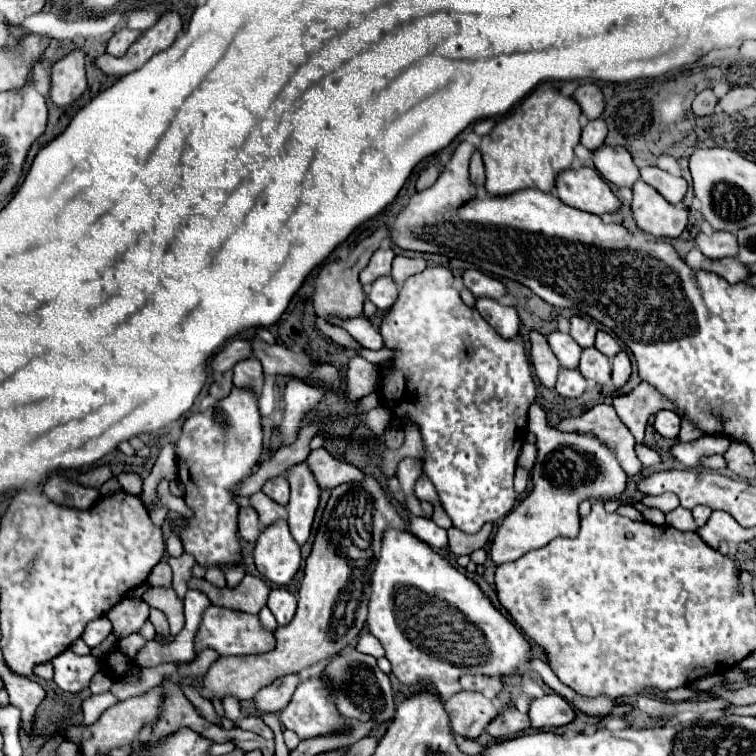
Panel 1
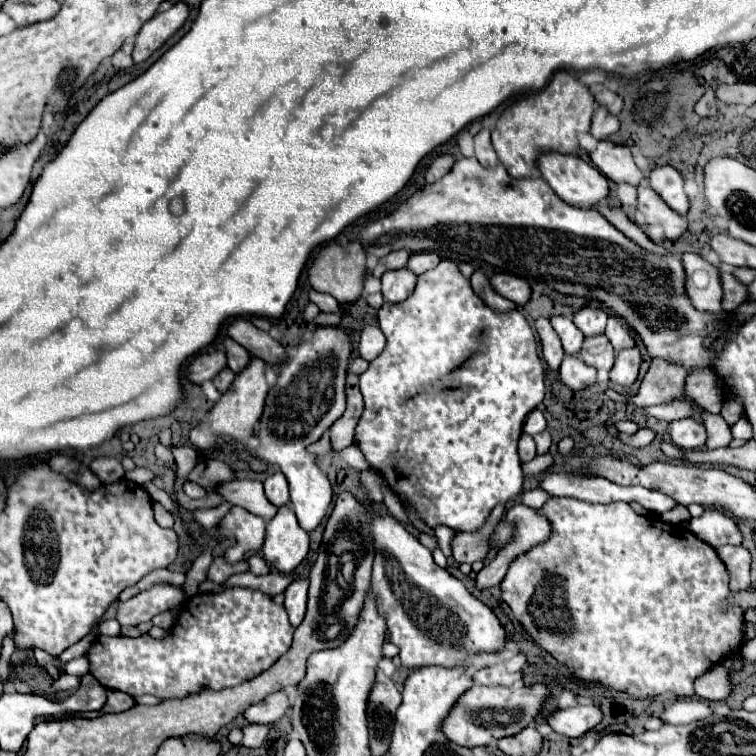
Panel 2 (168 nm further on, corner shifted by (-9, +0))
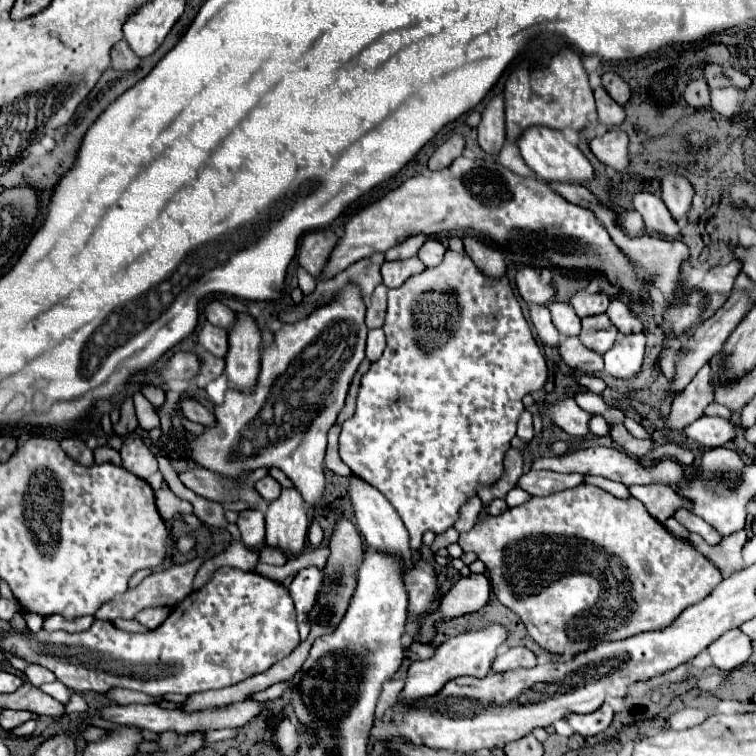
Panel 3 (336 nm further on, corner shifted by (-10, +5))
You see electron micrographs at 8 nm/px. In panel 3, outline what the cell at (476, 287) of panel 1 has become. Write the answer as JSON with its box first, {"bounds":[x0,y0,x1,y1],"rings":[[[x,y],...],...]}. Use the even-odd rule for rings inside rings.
{"bounds":[516,267,556,305],"rings":[[[522,267],[516,273],[516,287],[522,299],[530,305],[546,305],[556,295],[556,287],[552,283],[542,283],[538,271],[534,271],[532,267]]]}

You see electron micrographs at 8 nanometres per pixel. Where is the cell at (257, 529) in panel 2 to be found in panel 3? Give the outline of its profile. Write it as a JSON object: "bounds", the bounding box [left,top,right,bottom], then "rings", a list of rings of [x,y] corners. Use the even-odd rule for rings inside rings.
{"bounds":[236,509,264,547],"rings":[[[256,509],[242,511],[236,525],[240,529],[244,545],[258,547],[264,543],[264,515],[260,511],[256,511]]]}

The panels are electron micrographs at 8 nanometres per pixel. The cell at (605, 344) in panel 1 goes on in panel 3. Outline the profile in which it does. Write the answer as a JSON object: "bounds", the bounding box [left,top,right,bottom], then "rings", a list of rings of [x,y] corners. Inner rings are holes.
{"bounds":[606,299,642,335],"rings":[[[612,299],[606,313],[608,313],[610,321],[614,321],[614,325],[618,327],[620,333],[628,335],[634,331],[642,331],[642,321],[620,299]]]}

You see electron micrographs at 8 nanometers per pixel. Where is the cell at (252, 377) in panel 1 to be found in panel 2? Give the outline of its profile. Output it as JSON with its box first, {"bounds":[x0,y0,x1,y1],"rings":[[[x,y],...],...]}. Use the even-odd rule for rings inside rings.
{"bounds":[223,338,251,374],"rings":[[[225,338],[223,350],[227,352],[227,356],[229,356],[229,368],[231,368],[235,374],[239,374],[241,370],[245,370],[245,368],[249,366],[251,354],[249,354],[243,346],[239,346],[235,340]]]}

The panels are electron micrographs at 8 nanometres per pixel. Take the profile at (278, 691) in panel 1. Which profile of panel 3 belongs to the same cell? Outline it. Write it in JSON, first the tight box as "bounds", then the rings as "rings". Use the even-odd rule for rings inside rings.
{"bounds":[100,701,262,735],"rings":[[[240,701],[240,703],[230,703],[226,707],[214,707],[214,709],[204,709],[204,711],[194,711],[194,713],[186,713],[180,709],[164,709],[160,705],[110,705],[100,709],[100,717],[106,721],[112,721],[116,725],[134,725],[134,727],[142,727],[154,733],[178,733],[178,735],[190,735],[190,733],[204,733],[204,731],[212,731],[212,729],[228,729],[228,727],[242,727],[246,725],[250,719],[254,719],[262,709],[262,703],[256,701]]]}

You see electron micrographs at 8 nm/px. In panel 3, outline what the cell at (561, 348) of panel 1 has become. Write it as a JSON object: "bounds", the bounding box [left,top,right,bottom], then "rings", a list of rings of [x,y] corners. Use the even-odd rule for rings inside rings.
{"bounds":[548,301,580,337],"rings":[[[552,301],[548,305],[550,313],[552,313],[552,323],[556,325],[556,329],[570,337],[570,335],[578,335],[580,333],[580,317],[576,315],[576,311],[572,309],[570,303],[558,303],[558,301]]]}

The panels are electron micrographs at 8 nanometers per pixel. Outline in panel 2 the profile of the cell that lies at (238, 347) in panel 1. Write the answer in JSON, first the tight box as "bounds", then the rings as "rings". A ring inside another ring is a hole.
{"bounds":[187,350,227,384],"rings":[[[223,350],[207,352],[195,358],[187,370],[187,378],[195,384],[203,384],[205,380],[213,380],[227,366],[227,354]]]}

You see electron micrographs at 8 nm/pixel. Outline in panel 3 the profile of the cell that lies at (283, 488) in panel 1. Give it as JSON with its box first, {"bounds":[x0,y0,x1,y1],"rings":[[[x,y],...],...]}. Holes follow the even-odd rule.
{"bounds":[254,477,282,503],"rings":[[[264,477],[264,479],[260,479],[260,481],[256,481],[254,483],[254,489],[258,491],[258,495],[262,497],[262,499],[266,499],[268,503],[270,501],[274,501],[274,499],[278,499],[278,495],[280,495],[280,491],[282,491],[282,487],[280,487],[280,483],[274,479],[274,477]]]}

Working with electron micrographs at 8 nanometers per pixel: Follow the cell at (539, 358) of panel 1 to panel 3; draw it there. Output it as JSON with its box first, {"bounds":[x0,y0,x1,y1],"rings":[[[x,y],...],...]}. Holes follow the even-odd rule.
{"bounds":[530,305,560,345],"rings":[[[530,305],[530,321],[538,333],[538,337],[546,343],[546,345],[556,345],[560,339],[558,329],[554,327],[552,319],[550,319],[550,311],[544,305]]]}

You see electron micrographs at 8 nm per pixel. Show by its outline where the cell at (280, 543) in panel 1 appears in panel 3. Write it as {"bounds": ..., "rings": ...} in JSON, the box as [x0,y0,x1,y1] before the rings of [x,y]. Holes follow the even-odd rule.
{"bounds":[266,489,308,553],"rings":[[[282,489],[280,497],[266,511],[266,545],[298,553],[308,533],[304,499],[296,489]]]}

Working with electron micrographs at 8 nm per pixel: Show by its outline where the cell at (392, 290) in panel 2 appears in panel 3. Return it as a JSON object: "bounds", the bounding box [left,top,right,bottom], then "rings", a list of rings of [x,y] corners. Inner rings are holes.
{"bounds":[382,257,424,289],"rings":[[[410,257],[404,261],[386,261],[382,265],[382,283],[388,289],[396,289],[404,285],[404,281],[416,273],[424,271],[424,263],[418,257]]]}

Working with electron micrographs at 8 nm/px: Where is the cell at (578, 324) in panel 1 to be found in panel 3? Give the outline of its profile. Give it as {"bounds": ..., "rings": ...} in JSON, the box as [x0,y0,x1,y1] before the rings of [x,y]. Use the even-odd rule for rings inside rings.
{"bounds":[570,291,610,317],"rings":[[[576,291],[570,299],[574,311],[578,313],[578,317],[586,317],[586,315],[598,315],[604,313],[610,297],[604,293],[586,293],[586,291]]]}

